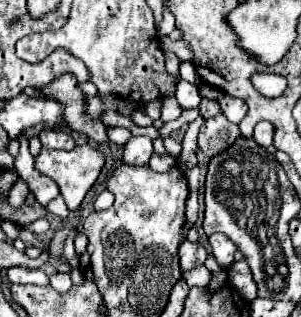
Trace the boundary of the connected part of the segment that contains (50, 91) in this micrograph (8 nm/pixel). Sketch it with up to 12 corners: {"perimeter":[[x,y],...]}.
{"perimeter":[[73,74],[49,82],[45,98],[63,104],[67,128],[107,142],[107,128],[87,114]]}

